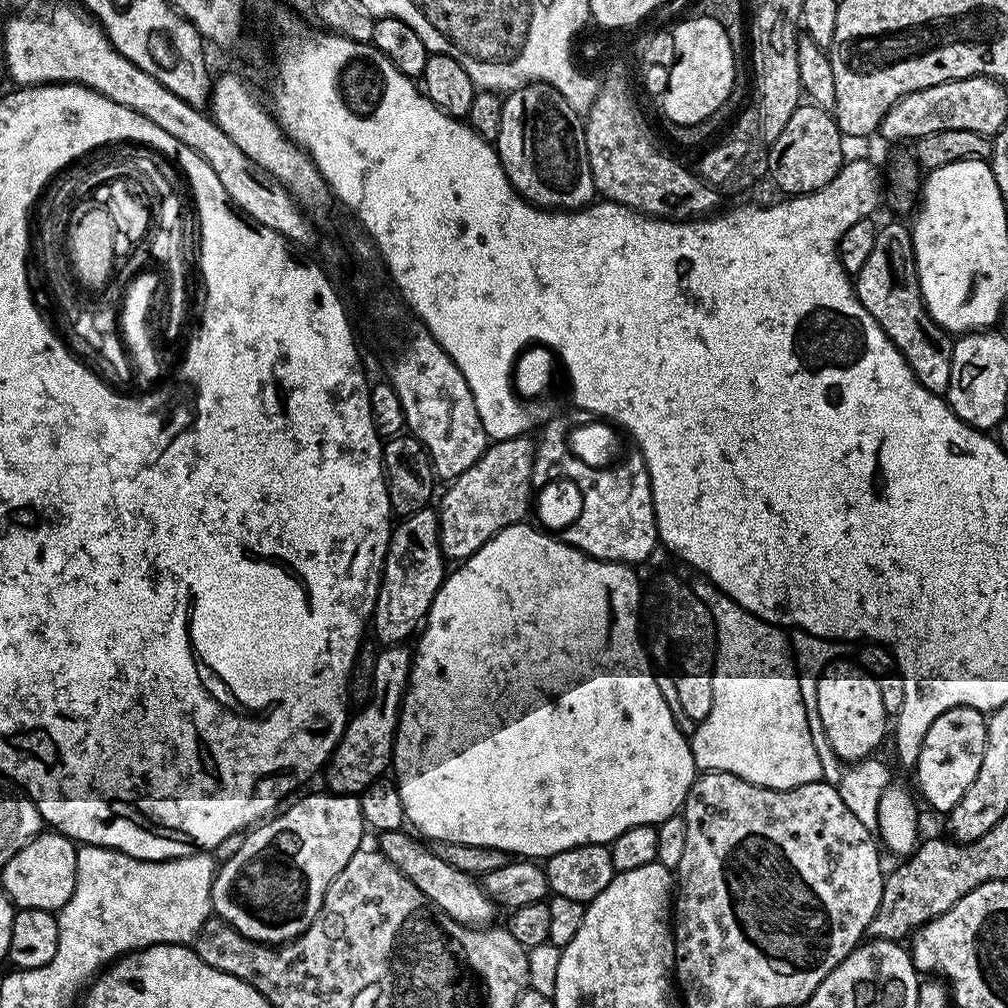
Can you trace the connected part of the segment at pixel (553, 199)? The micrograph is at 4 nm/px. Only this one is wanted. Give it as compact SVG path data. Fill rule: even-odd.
M539 82L525 84L523 88L507 93L503 101L502 126L498 126L494 147L500 155L500 165L512 183L513 190L529 204L549 210L575 210L593 203L598 193L590 174L590 158L586 154L581 113L573 110L558 90Z

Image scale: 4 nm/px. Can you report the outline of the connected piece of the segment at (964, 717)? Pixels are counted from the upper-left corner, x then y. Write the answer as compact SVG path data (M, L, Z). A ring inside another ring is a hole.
M955 708L934 718L930 730L926 730L914 772L921 794L928 799L929 806L941 814L951 812L962 794L966 794L970 782L978 778L978 766L982 766L982 754L986 750L987 729L985 713L976 708Z

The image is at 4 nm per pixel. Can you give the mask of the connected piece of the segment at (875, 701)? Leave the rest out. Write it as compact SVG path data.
M848 662L828 663L817 678L818 714L821 715L826 738L838 758L843 762L857 762L867 760L876 752L875 748L884 740L884 731L887 728L889 731L890 717L886 714L886 706L882 706L882 693L878 690L879 679L864 672L855 663L844 663Z

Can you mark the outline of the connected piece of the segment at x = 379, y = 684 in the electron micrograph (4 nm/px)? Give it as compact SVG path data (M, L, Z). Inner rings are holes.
M393 644L381 647L379 651L380 653L376 656L376 665L372 668L372 696L376 701L366 705L357 716L355 713L349 719L342 738L336 743L336 748L322 772L322 777L324 776L325 782L328 783L325 784L327 791L342 796L354 796L363 792L366 786L370 786L370 782L381 779L392 767L392 747L396 741L396 723L400 717L400 703L404 697L404 691L408 688L413 649L404 644Z

